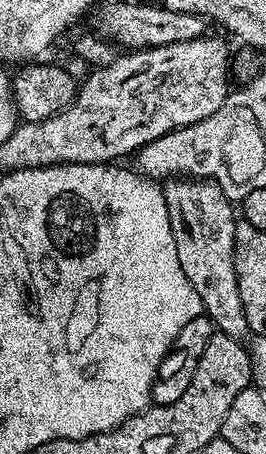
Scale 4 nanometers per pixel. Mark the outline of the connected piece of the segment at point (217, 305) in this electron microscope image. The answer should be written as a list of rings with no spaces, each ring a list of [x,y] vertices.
[[[175,177],[165,183],[164,193],[168,220],[172,224],[172,240],[176,240],[176,256],[180,256],[180,268],[184,268],[184,276],[188,276],[190,289],[200,296],[205,317],[221,333],[245,339],[250,325],[240,304],[240,288],[236,280],[234,241],[238,222],[235,203],[224,196],[215,182],[205,178]]]

